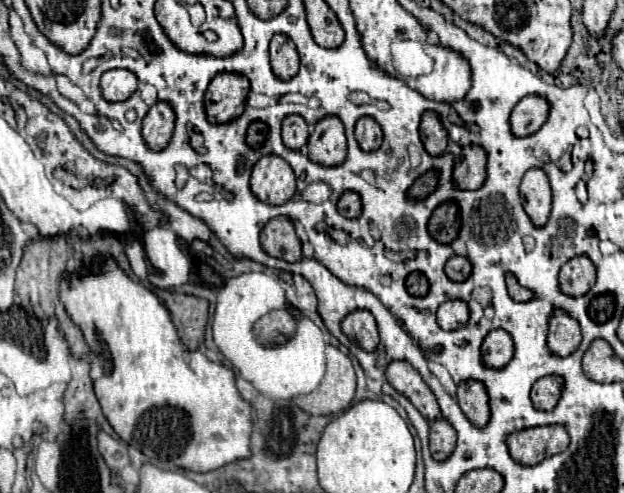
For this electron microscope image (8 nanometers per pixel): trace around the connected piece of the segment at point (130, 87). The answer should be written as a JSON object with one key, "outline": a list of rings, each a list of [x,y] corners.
{"outline":[[[110,69],[102,75],[100,87],[108,101],[124,101],[138,89],[138,77],[128,69]]]}

